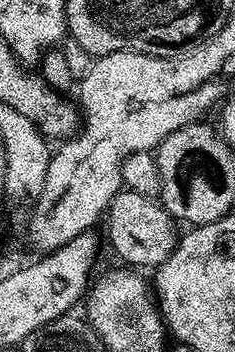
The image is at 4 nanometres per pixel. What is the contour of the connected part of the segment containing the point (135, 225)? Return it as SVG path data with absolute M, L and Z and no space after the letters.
M126 189L119 190L107 207L106 223L107 239L111 242L112 249L125 262L132 263L132 265L127 265L135 269L158 267L169 257L169 253L173 253L177 242L177 234L175 235L176 220L171 218L171 214L164 209L162 203L156 201L150 195L133 193Z

